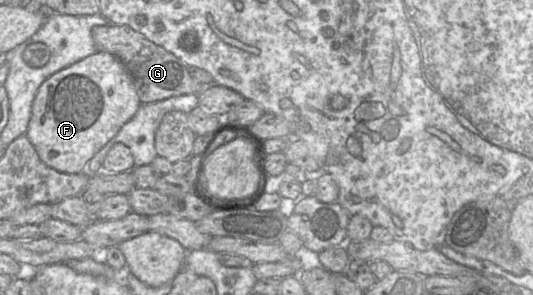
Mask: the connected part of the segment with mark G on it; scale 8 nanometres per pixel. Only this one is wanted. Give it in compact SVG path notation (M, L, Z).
M107 23L93 27L91 34L97 51L112 54L127 68L135 81L141 104L183 94L198 95L207 86L192 77L189 66L182 60L127 25Z

